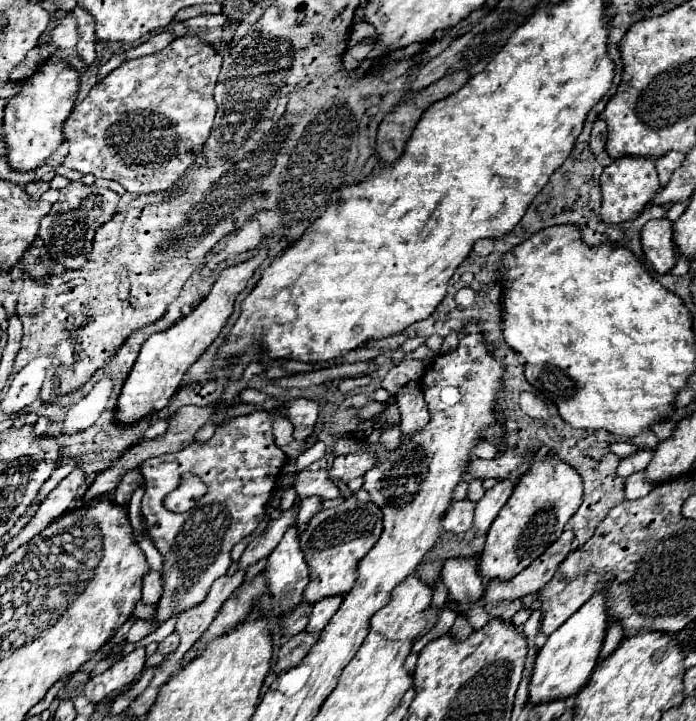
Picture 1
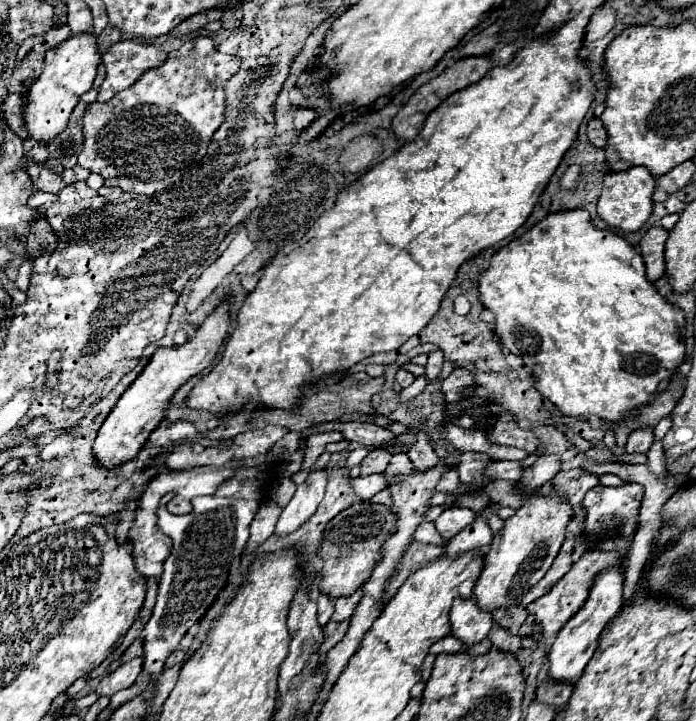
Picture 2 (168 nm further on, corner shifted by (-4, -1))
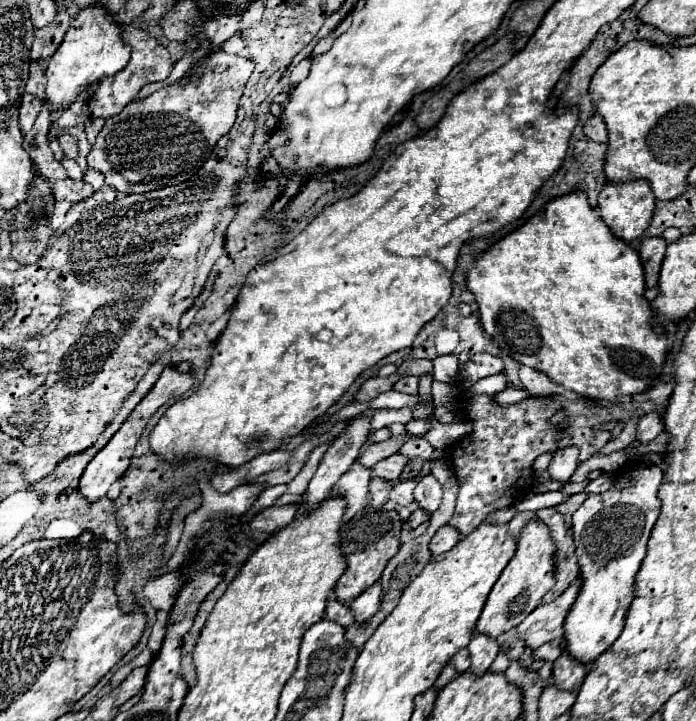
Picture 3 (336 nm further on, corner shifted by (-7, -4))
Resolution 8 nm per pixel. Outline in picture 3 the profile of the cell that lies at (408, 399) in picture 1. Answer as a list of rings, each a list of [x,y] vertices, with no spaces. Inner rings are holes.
[[[432,474],[424,478],[416,478],[416,490],[414,490],[414,500],[416,504],[426,510],[428,514],[436,512],[442,500],[442,488],[440,484],[432,478]]]

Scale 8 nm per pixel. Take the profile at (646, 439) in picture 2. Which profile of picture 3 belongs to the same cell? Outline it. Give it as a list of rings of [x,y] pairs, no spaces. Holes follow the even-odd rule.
[[[656,412],[644,414],[644,416],[640,418],[640,422],[638,422],[636,440],[642,442],[642,444],[648,444],[648,442],[652,442],[662,430],[664,430],[664,424],[662,424],[660,414],[656,414]]]

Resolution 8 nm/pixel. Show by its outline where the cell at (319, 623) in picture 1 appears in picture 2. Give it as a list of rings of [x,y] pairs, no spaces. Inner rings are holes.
[[[361,589],[349,597],[339,597],[335,599],[335,611],[333,611],[333,621],[345,621],[351,617],[355,605],[359,603],[361,599]]]

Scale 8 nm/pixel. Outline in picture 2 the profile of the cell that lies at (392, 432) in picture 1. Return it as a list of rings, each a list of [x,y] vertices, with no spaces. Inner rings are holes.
[[[395,453],[391,457],[389,467],[385,469],[385,475],[409,475],[413,469],[413,463],[407,459],[405,453]]]

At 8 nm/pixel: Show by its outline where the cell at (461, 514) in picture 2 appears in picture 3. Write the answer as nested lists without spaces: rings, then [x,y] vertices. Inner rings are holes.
[[[442,526],[436,534],[434,534],[434,538],[430,540],[430,552],[434,554],[434,556],[438,556],[438,554],[444,554],[444,552],[448,552],[450,548],[454,548],[456,544],[458,544],[458,540],[460,540],[460,534],[456,532],[456,530],[452,530],[452,526]]]

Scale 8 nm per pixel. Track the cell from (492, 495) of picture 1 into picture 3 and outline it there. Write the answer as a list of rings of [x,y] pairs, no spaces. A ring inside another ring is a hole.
[[[576,446],[560,448],[558,452],[554,452],[554,460],[548,466],[552,480],[566,482],[574,474],[574,470],[578,468],[578,454],[580,454],[580,450]]]

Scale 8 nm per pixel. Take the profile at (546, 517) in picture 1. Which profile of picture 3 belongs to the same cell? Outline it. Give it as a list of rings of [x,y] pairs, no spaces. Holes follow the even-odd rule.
[[[540,520],[530,522],[518,536],[518,550],[514,558],[508,562],[508,566],[500,574],[498,582],[494,584],[486,600],[486,606],[476,622],[476,632],[496,640],[500,634],[516,628],[542,602],[542,596],[552,586],[554,586],[554,542],[550,538],[550,530]]]

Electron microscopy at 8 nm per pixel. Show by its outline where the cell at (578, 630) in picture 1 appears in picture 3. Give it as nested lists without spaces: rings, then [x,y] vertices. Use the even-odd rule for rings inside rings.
[[[626,464],[614,472],[616,482],[608,492],[592,494],[574,512],[572,538],[582,566],[582,590],[566,616],[564,638],[570,656],[584,664],[606,652],[622,632],[624,614],[632,602],[634,576],[646,556],[646,542],[660,514],[658,486],[662,476],[656,464]]]

